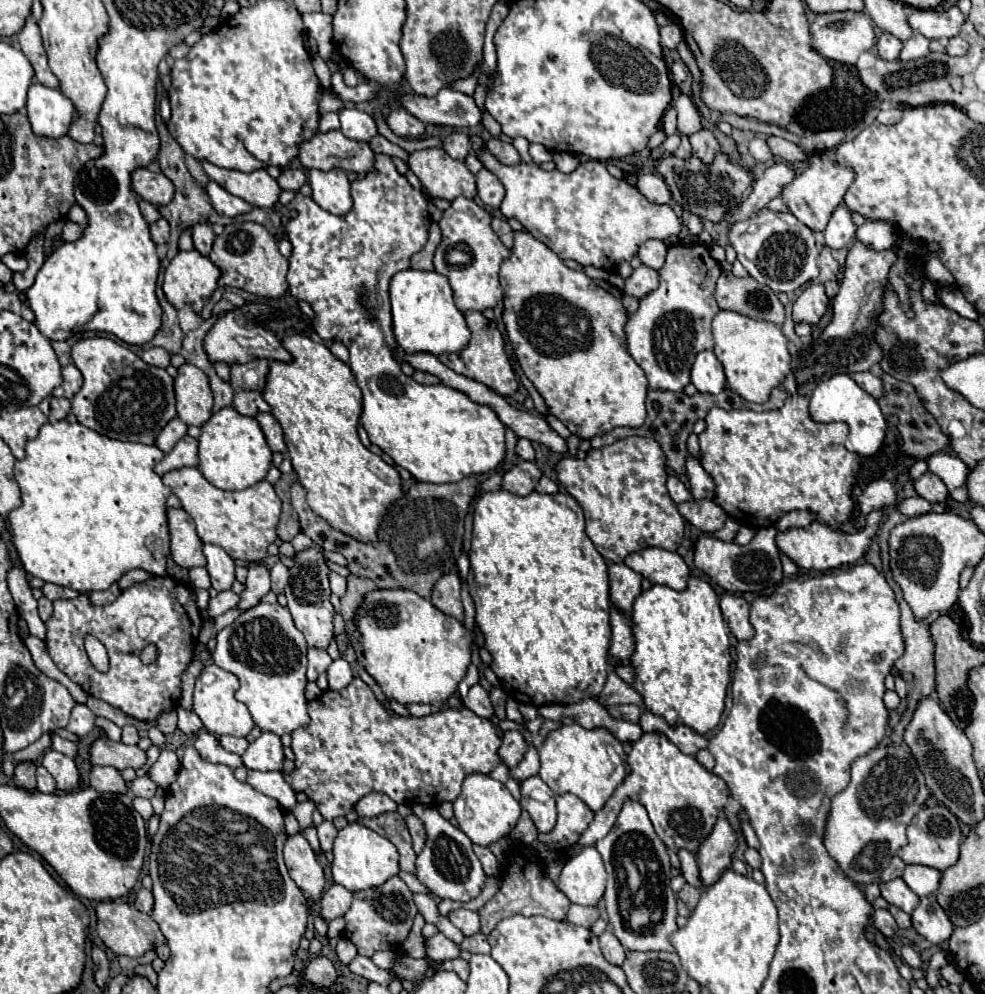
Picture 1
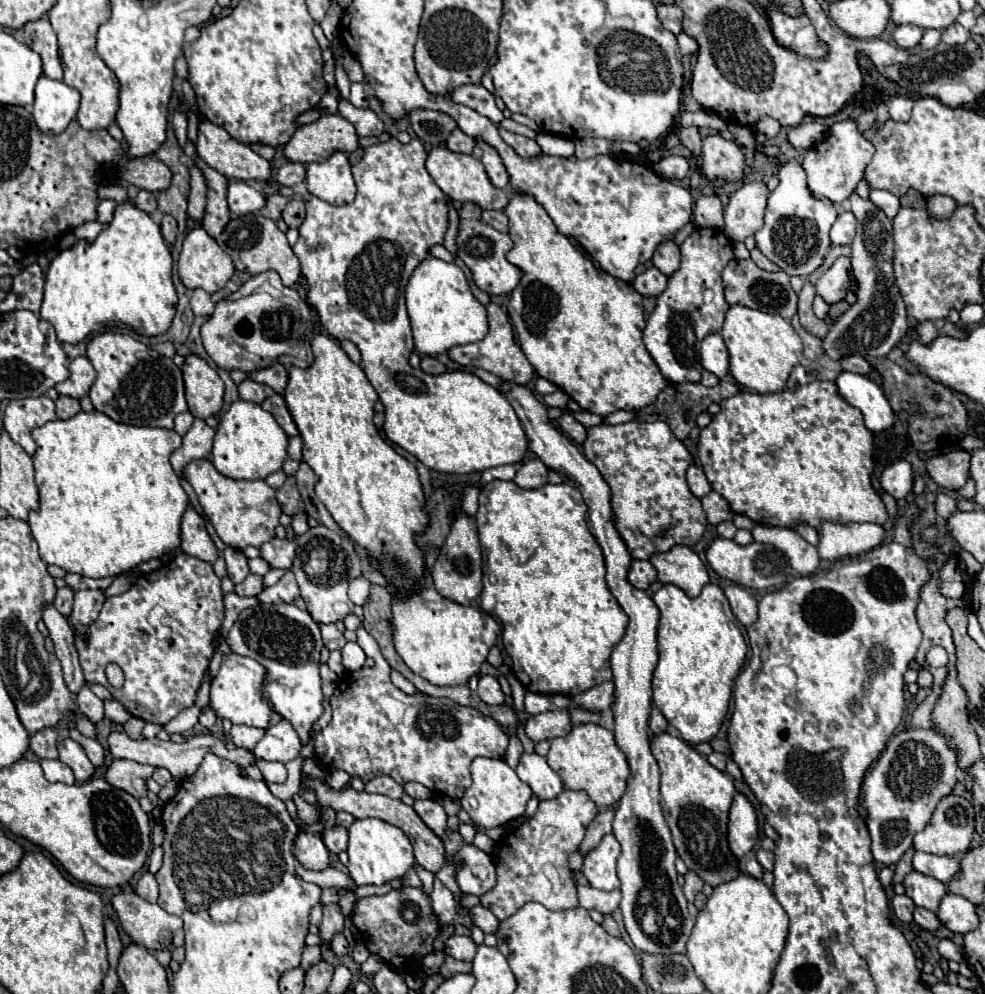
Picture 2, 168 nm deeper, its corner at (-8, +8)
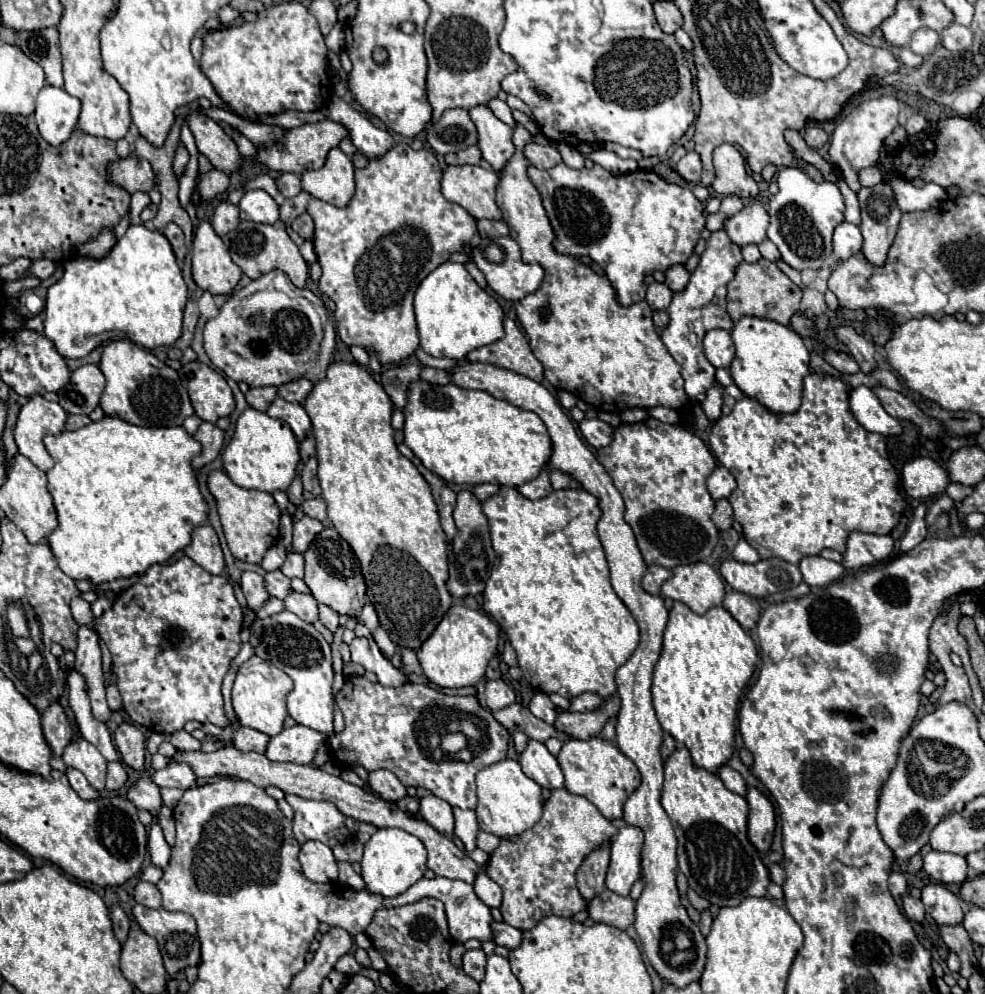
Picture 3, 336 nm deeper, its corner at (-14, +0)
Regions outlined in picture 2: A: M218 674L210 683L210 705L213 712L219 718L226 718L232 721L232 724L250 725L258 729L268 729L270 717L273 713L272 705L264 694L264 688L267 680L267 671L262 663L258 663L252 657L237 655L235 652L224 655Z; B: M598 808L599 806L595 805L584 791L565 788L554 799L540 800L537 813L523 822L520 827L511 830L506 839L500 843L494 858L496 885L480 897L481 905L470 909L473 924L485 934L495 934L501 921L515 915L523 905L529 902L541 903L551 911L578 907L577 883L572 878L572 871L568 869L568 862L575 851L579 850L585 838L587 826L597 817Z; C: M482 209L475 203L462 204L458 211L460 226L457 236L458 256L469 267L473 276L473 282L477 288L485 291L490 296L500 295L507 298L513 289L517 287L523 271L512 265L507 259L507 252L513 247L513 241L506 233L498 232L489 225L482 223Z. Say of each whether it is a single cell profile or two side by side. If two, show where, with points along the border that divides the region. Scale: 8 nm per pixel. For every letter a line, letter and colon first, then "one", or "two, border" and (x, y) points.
A: one
B: two, border (481, 905), (486, 906), (499, 922)
C: one

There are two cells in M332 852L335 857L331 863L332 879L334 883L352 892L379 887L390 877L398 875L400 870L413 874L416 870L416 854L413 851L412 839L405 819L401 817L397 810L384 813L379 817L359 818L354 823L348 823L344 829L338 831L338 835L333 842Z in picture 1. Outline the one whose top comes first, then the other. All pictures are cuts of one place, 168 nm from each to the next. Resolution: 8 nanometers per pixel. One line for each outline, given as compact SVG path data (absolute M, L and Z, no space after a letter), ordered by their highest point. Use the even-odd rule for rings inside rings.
M397 810L384 813L379 817L359 818L358 822L379 833L385 839L389 839L395 845L397 852L399 852L400 870L415 874L416 854L413 851L412 839L405 819L401 817Z
M358 821L348 823L344 829L338 831L332 852L335 857L331 863L332 879L334 883L352 892L379 887L400 872L400 856L395 845Z

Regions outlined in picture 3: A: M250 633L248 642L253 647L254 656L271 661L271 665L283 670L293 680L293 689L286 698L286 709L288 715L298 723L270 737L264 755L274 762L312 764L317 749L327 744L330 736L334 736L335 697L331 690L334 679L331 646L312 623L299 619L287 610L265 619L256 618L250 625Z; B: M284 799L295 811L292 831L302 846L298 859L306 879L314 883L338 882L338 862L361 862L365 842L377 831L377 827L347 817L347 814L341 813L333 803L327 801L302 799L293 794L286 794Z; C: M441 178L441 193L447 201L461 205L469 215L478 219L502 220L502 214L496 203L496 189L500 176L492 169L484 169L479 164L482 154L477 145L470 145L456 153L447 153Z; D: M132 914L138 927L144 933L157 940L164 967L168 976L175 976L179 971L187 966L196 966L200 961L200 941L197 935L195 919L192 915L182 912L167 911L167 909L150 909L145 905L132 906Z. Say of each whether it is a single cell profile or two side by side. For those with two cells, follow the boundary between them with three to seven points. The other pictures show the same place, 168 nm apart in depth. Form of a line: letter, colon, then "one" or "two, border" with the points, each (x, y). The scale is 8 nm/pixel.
A: two, border (298, 724), (304, 724), (319, 730), (328, 737)
B: two, border (301, 845), (308, 839), (321, 840), (329, 847), (337, 862)
C: two, border (444, 165), (461, 164), (477, 165)
D: one

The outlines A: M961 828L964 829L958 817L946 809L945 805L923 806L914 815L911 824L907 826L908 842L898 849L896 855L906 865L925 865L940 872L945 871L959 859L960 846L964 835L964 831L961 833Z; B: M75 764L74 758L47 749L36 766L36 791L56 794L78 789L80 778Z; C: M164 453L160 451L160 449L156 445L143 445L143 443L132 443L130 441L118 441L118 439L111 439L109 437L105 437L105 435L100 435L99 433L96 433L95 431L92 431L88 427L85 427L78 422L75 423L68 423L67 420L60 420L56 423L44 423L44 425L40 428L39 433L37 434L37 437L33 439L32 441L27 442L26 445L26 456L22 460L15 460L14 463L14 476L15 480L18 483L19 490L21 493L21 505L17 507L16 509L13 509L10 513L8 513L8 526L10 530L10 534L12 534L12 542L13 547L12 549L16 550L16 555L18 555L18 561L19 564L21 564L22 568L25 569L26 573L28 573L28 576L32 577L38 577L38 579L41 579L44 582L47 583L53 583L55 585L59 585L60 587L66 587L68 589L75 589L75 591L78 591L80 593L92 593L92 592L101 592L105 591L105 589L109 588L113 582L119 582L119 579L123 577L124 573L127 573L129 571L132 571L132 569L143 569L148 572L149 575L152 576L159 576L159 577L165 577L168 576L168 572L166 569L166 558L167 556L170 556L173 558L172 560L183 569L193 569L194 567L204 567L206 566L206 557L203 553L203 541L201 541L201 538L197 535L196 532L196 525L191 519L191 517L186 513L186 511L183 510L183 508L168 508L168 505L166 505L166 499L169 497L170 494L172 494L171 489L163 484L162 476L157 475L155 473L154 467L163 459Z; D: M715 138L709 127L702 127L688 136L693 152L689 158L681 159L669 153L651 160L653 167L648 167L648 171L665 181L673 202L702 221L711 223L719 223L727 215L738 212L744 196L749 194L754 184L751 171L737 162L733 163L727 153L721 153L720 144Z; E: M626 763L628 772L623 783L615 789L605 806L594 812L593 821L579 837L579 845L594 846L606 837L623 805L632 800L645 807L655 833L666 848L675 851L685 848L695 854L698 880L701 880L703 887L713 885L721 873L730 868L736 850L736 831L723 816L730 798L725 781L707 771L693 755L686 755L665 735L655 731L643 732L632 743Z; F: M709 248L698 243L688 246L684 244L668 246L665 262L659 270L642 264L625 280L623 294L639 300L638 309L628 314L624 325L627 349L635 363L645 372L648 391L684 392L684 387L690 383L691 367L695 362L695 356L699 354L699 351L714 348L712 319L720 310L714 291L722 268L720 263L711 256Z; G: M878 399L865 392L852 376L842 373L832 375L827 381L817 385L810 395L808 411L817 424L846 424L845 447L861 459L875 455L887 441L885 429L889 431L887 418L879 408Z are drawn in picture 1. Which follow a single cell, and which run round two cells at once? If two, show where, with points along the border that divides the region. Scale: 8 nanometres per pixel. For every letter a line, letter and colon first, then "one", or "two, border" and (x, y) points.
A: one
B: two, border (38, 763), (50, 774), (57, 792)
C: two, border (168, 508), (165, 513), (169, 533), (170, 555)
D: two, border (719, 149), (709, 162), (702, 160), (693, 153)
E: two, border (722, 814), (714, 823), (708, 835), (698, 845), (695, 853)
F: two, border (658, 270), (658, 284), (639, 300)
G: one

